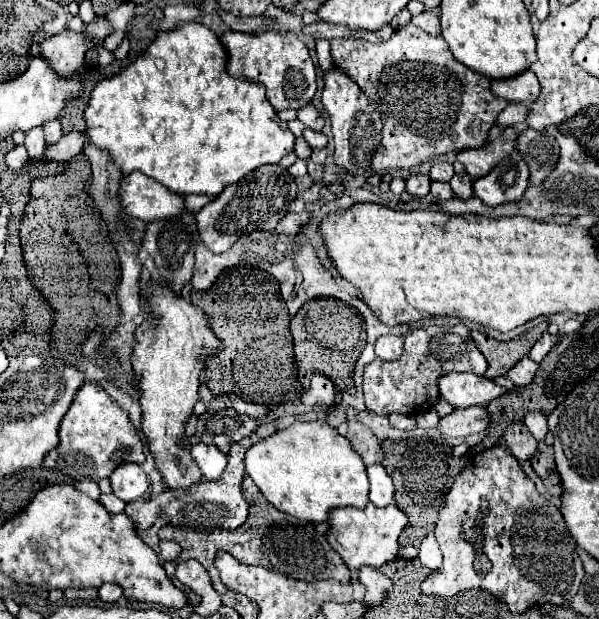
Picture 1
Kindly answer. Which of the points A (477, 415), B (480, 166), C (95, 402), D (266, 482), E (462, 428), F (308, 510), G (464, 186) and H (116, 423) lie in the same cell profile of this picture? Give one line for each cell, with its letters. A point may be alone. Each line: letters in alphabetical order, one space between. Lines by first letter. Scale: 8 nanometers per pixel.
A E
B
C H
D F
G

